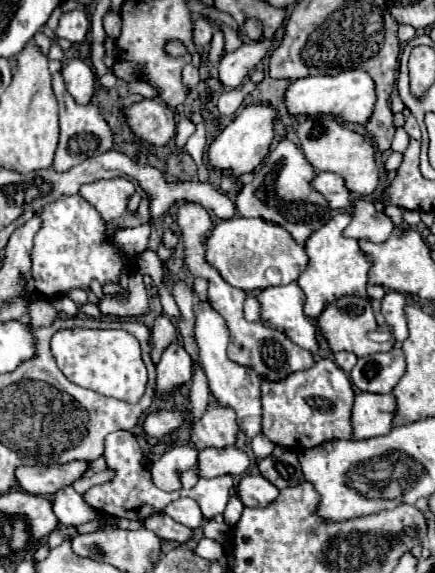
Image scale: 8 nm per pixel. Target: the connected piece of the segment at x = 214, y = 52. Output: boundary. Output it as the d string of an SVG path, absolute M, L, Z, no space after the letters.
M215 30L213 40L211 40L211 48L209 48L209 62L217 62L221 54L223 54L223 32Z

